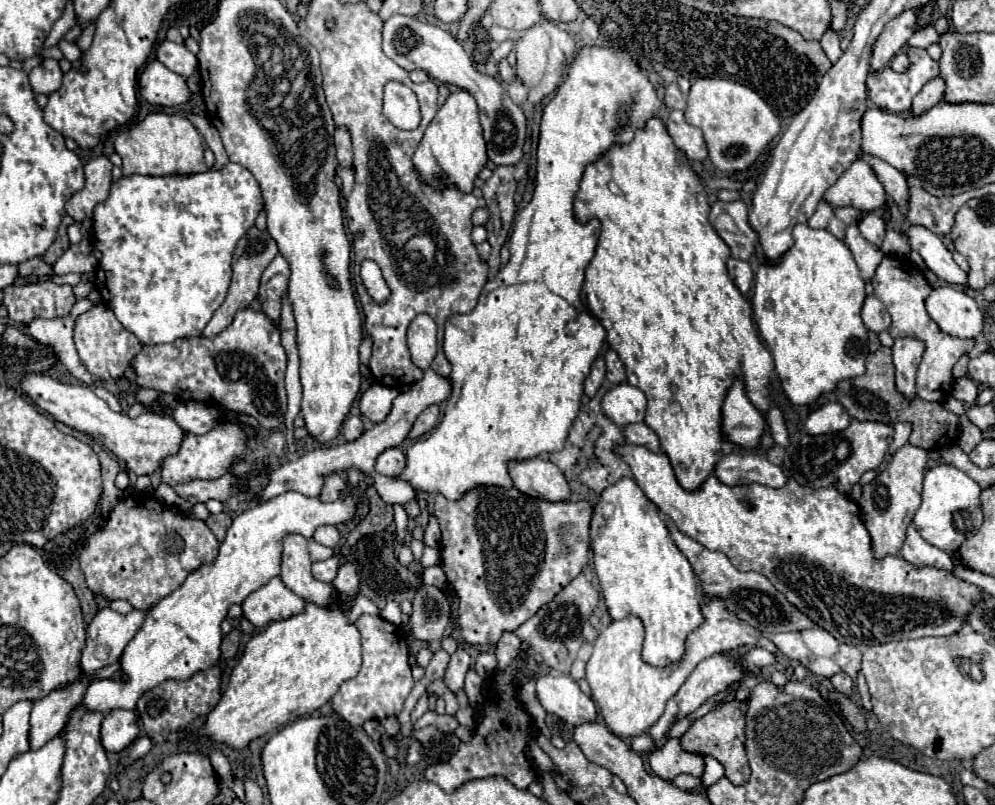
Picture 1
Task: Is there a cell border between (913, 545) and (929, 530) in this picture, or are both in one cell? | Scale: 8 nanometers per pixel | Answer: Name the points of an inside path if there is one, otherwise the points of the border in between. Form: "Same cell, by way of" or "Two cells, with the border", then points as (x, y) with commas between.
Two cells, with the border (912, 523), (916, 527), (918, 534), (928, 544), (932, 544), (932, 546), (952, 554)

